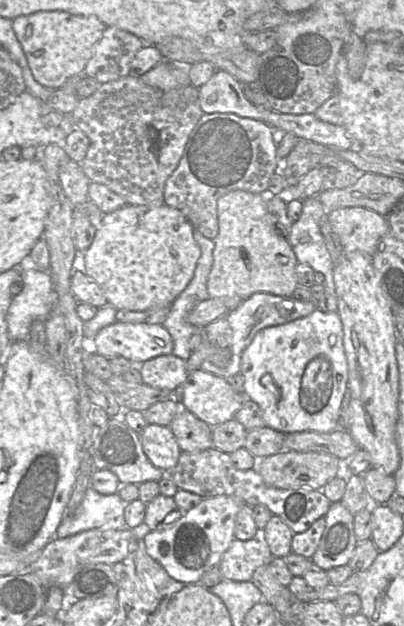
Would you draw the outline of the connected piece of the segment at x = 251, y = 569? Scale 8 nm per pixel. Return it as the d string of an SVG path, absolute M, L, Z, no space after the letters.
M260 536L247 541L235 539L221 557L218 567L223 580L250 581L258 568L273 559L267 544Z

